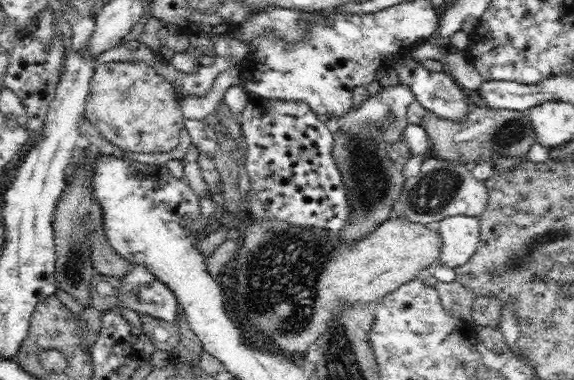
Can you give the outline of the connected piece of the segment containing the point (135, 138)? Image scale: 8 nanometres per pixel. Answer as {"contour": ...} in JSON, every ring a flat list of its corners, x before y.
{"contour":[[142,61,100,63,95,70,85,105,85,116,107,141,131,153,170,152,177,147,180,142,179,130,184,128,185,119,180,108,182,95,177,94,173,81,165,81,148,63]]}

